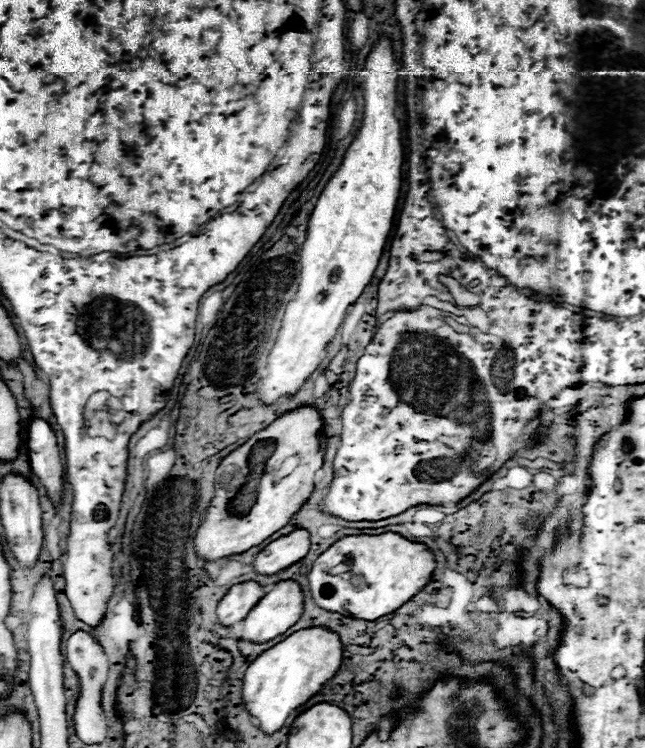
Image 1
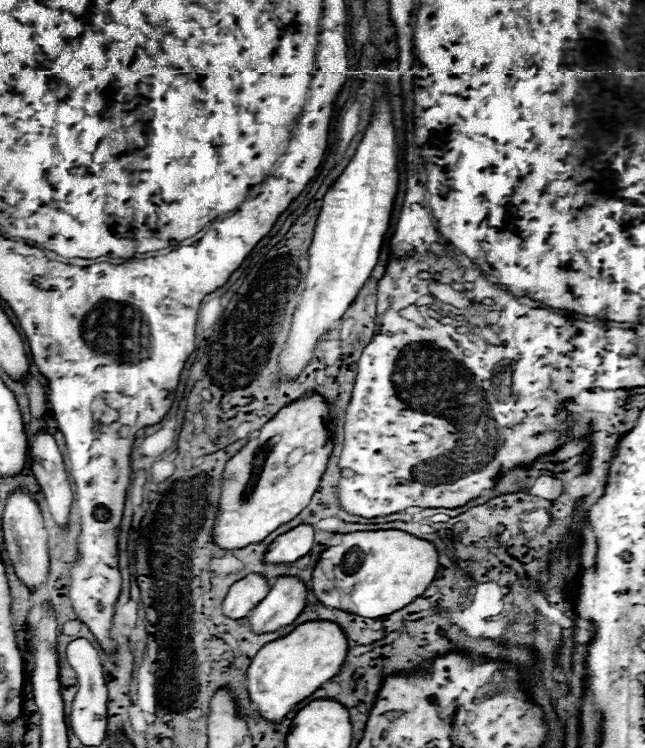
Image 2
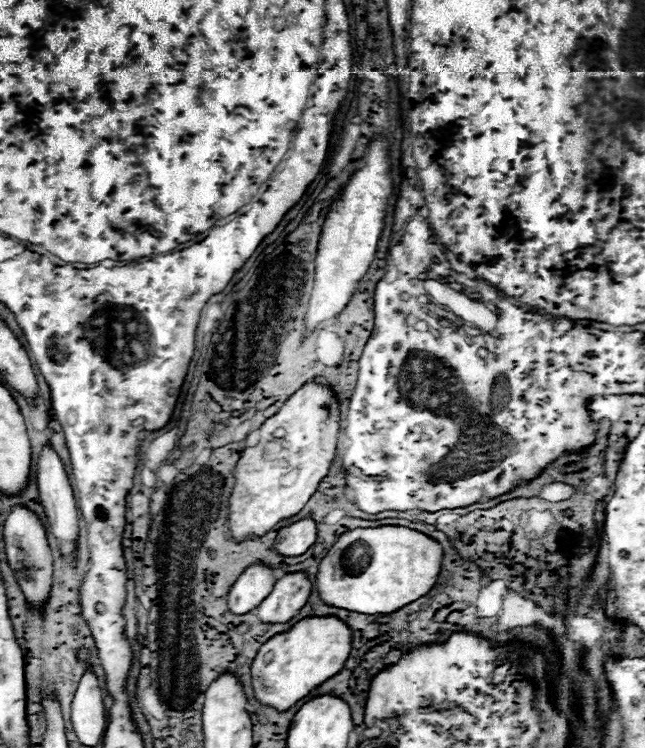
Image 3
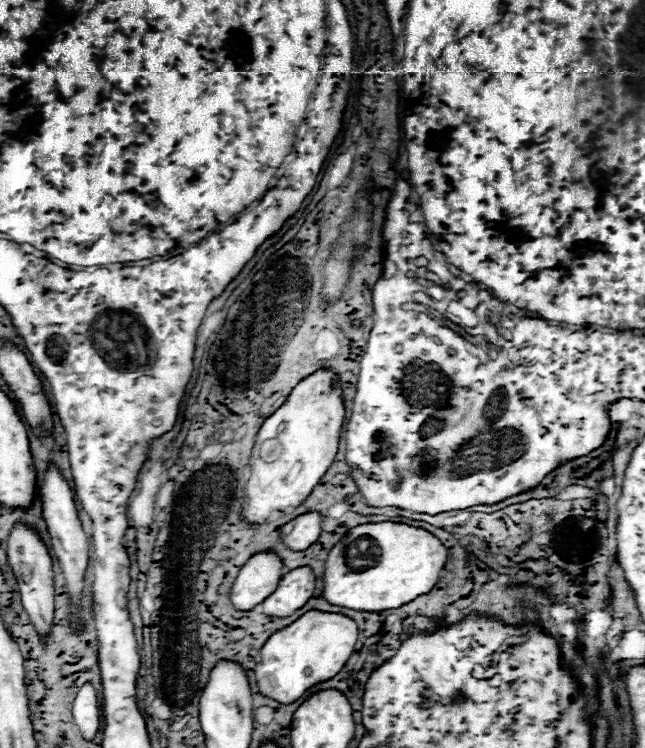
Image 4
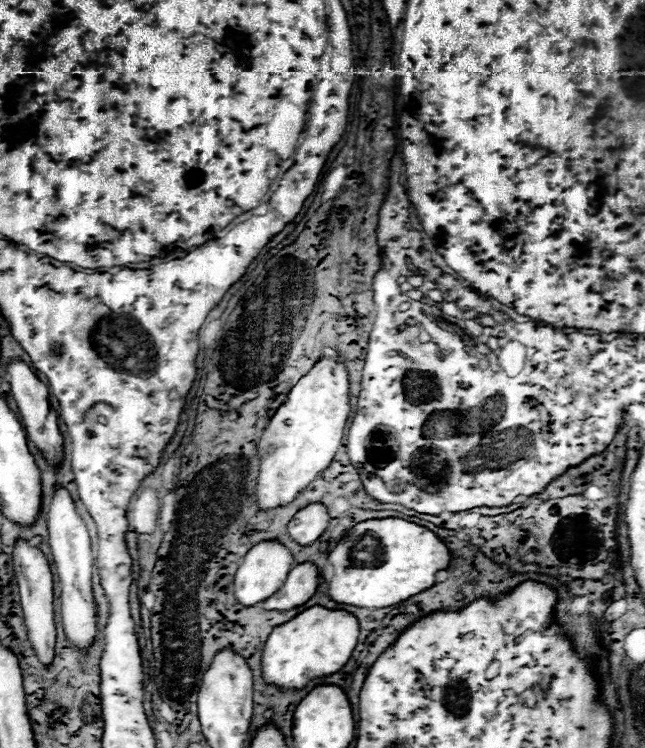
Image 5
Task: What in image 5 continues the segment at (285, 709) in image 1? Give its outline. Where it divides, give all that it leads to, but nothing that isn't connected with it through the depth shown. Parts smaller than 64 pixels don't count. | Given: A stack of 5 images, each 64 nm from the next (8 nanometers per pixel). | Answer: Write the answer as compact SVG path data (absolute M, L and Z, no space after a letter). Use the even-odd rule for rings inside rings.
M318 604L310 606L272 630L262 652L262 676L266 682L278 684L282 688L302 688L312 678L338 672L352 656L358 634L360 624L354 614L330 610Z

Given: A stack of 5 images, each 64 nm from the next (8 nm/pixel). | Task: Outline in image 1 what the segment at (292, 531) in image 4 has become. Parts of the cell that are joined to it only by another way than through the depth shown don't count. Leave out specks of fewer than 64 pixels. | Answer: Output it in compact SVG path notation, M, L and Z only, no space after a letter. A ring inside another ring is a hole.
M296 528L294 532L270 542L254 560L254 568L260 574L276 574L302 560L310 550L310 532Z

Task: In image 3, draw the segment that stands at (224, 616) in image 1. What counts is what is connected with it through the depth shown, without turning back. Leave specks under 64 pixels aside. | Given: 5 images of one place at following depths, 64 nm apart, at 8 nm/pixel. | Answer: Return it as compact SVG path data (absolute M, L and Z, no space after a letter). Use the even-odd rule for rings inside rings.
M258 562L248 566L228 594L228 608L234 614L248 614L254 610L274 588L276 584L276 570Z

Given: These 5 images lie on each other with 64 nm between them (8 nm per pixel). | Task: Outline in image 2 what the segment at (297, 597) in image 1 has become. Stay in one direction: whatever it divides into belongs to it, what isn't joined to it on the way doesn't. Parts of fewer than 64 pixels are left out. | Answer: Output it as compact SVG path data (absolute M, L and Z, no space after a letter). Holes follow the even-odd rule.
M280 576L268 596L250 612L250 624L256 634L284 628L296 620L306 606L308 588L296 576Z

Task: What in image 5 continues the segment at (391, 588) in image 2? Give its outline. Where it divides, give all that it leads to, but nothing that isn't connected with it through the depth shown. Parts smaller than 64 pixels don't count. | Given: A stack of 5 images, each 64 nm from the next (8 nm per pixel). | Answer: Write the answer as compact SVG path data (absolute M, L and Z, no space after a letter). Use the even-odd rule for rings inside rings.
M382 518L382 520L364 520L356 524L330 552L328 562L332 564L334 576L328 580L328 594L340 604L352 604L360 608L386 608L400 604L418 592L436 584L436 574L446 570L450 564L450 550L440 536L432 530L418 526L402 518Z

